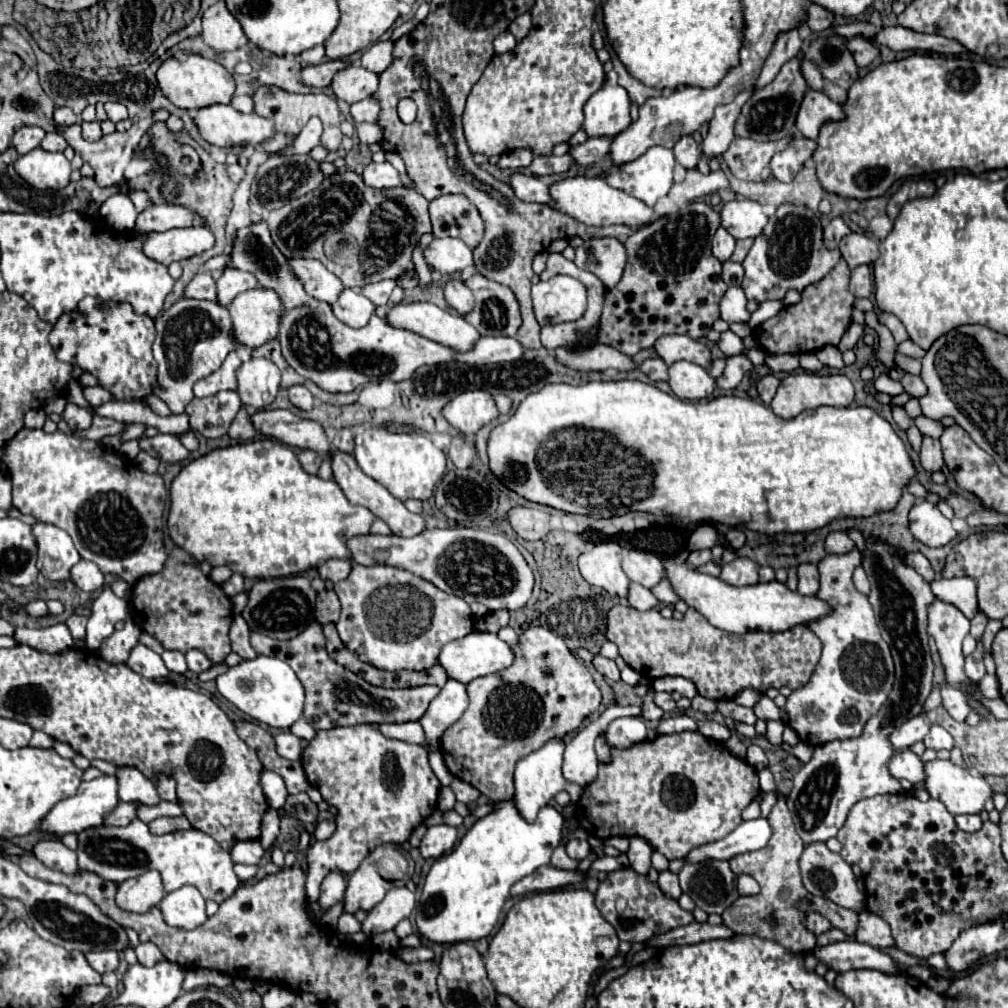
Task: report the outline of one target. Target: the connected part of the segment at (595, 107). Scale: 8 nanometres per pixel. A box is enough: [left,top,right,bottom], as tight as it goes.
[584,85,630,137]

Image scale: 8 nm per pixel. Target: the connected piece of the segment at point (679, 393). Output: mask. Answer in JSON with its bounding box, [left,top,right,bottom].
[668,361,716,401]

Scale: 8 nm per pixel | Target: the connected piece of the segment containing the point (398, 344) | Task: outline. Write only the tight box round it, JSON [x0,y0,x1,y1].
[230,221,524,393]

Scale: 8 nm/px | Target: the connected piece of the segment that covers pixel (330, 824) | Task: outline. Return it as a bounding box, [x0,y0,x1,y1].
[314,819,336,841]

